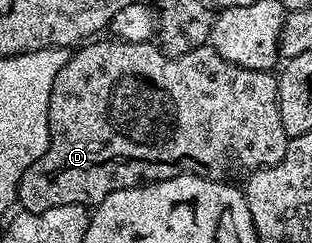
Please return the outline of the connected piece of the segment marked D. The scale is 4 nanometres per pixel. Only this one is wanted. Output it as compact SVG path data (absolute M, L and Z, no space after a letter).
M93 40L70 53L69 59L59 68L55 84L51 88L49 101L49 147L23 176L17 185L17 202L22 211L38 214L47 212L47 208L59 208L63 204L75 204L86 208L96 208L108 194L116 190L126 190L132 186L143 186L146 182L162 182L180 174L198 174L200 178L209 178L213 182L236 183L244 180L255 171L265 166L274 166L283 160L289 147L290 137L283 128L277 103L277 79L272 73L264 70L248 70L242 66L232 66L212 45L194 46L183 56L167 56L152 41L123 42Z

